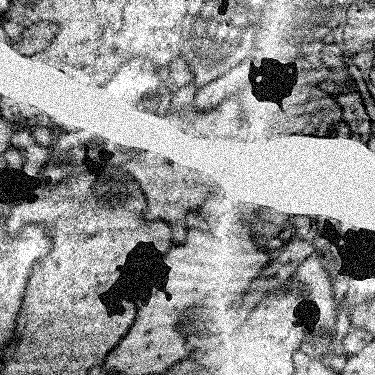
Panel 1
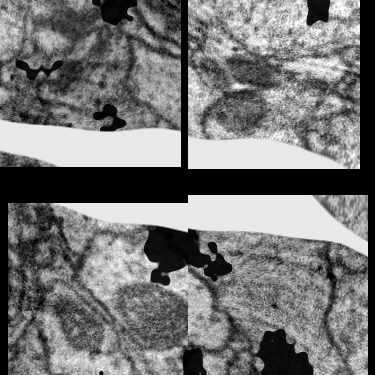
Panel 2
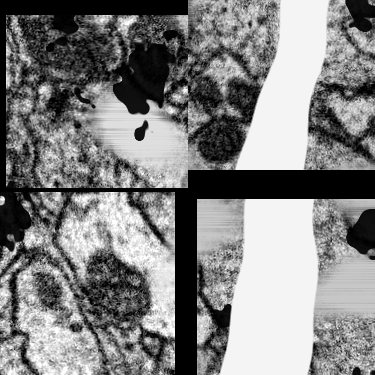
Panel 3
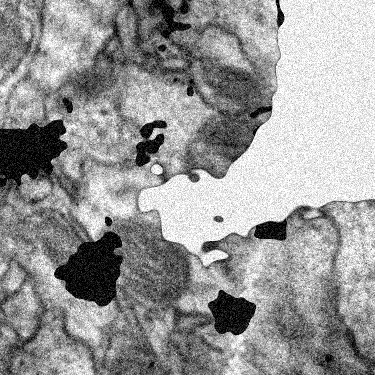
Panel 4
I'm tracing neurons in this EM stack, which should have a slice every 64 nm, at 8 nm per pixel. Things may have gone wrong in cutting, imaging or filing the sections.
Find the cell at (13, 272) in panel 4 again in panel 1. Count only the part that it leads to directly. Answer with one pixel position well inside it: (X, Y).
(357, 340)

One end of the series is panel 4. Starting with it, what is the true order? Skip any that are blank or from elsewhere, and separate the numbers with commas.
4, 2, 3, 1

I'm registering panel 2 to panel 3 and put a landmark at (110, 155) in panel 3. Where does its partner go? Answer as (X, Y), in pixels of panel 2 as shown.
(133, 102)

